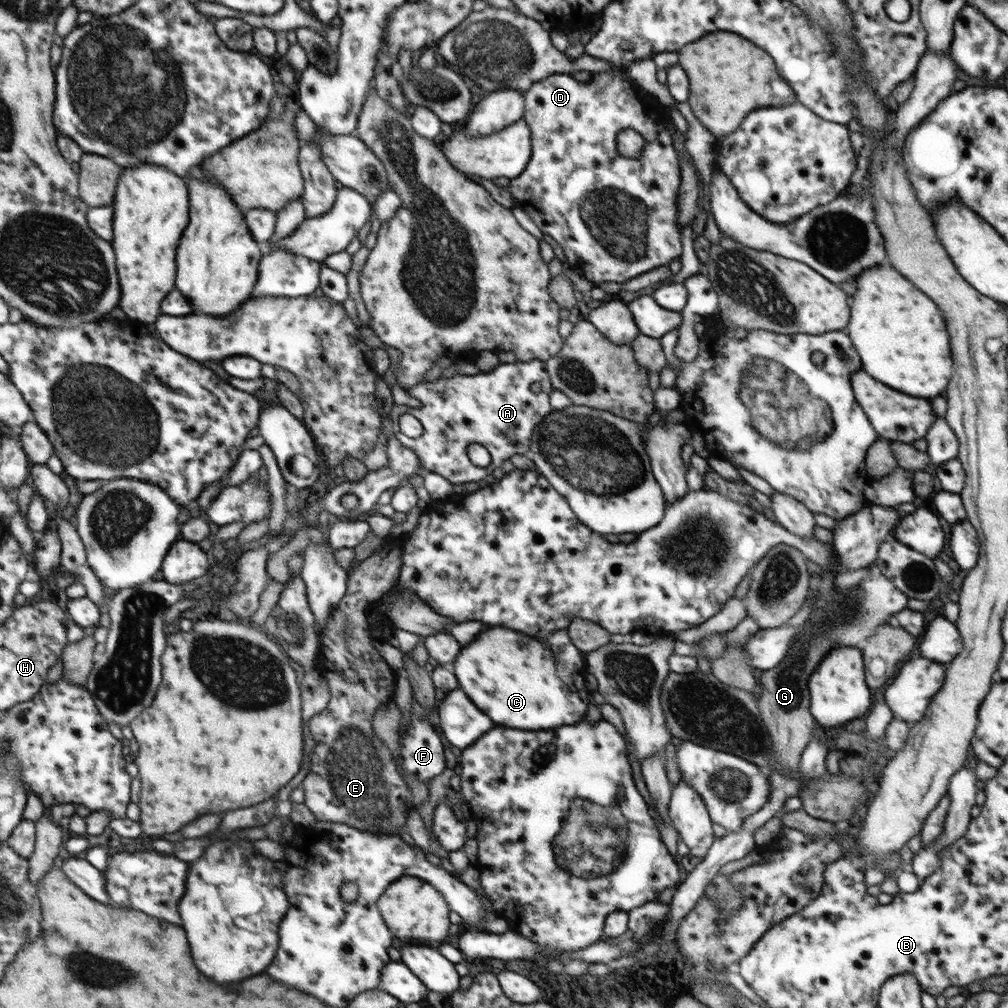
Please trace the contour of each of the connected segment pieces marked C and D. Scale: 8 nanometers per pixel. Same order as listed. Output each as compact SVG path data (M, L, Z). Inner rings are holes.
M510 628L486 630L473 642L476 644L472 648L470 646L461 648L453 662L453 673L459 688L470 696L470 700L486 716L490 716L492 722L500 726L508 726L508 728L518 728L518 730L548 730L548 728L558 728L558 726L570 726L584 720L586 710L591 703L588 696L591 692L586 688L585 680L585 675L588 673L585 652L574 646L567 629L556 630L554 634L550 634L550 640L546 640L558 652L560 660L554 660L554 656L538 640L532 640L526 634L514 632Z
M623 69L594 73L586 82L578 82L571 74L554 74L531 83L524 100L523 117L530 127L532 154L520 175L502 187L512 196L514 208L524 210L543 234L556 240L570 268L589 282L624 283L679 259L682 239L677 200L681 166L666 127L669 106L662 104ZM628 128L644 138L639 158L618 153L616 136Z

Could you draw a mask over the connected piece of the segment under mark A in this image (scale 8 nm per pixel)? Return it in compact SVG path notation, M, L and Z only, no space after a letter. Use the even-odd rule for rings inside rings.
M540 359L499 363L488 372L480 372L475 375L457 374L450 378L442 377L433 382L424 381L407 389L408 396L416 398L422 403L420 408L394 405L391 409L389 416L393 422L393 435L418 456L418 460L426 472L439 474L454 485L465 482L483 483L483 478L495 468L502 466L502 462L508 460L510 456L514 454L528 455L534 428L553 410L549 398L552 389L546 361ZM533 382L540 382L540 391L536 394L533 394L530 389ZM404 414L411 414L418 418L423 425L423 435L410 438L400 431L398 422L400 416ZM470 444L482 444L491 454L491 463L487 467L476 466L469 462L466 448Z

